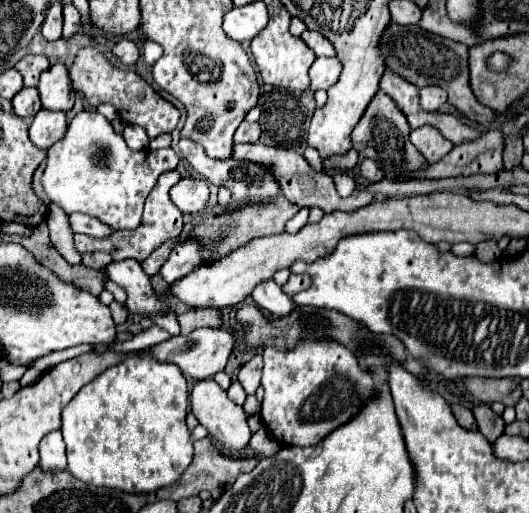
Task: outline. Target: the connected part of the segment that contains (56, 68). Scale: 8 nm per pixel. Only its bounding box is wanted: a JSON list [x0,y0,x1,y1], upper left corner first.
[39,63,75,113]

